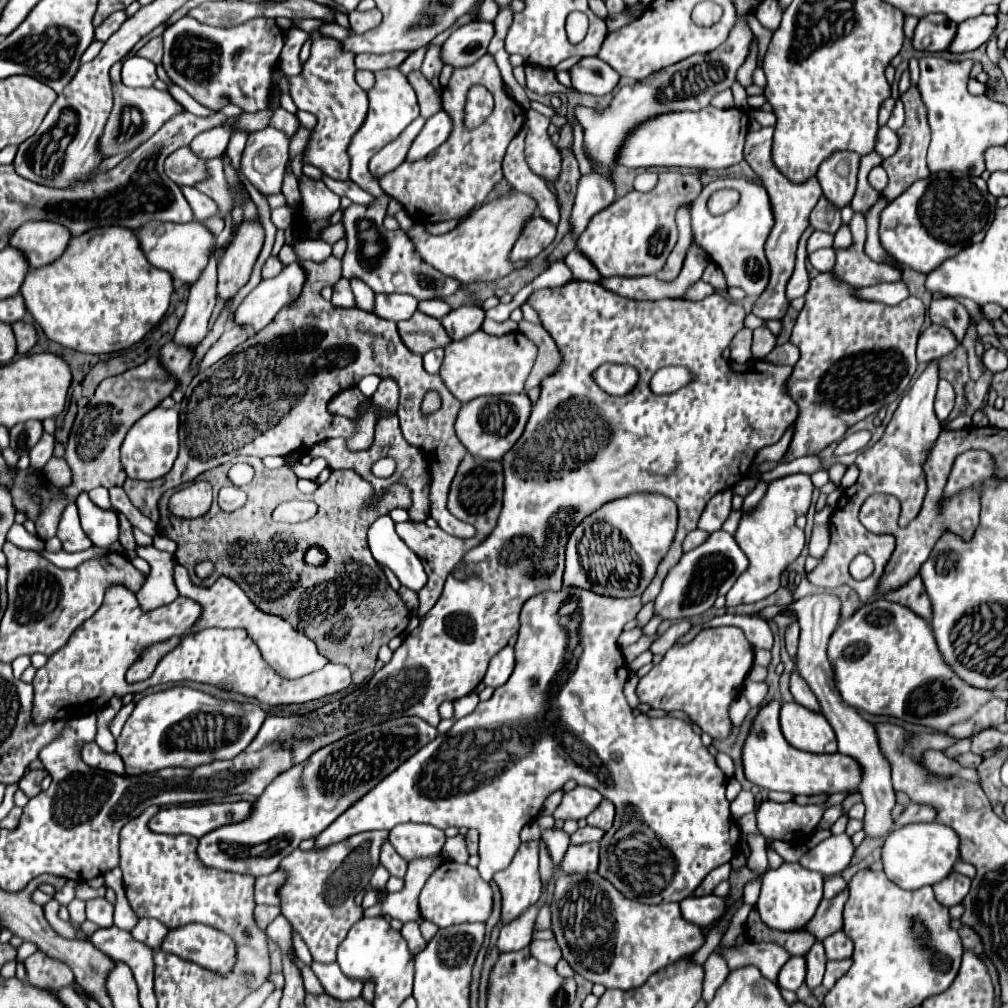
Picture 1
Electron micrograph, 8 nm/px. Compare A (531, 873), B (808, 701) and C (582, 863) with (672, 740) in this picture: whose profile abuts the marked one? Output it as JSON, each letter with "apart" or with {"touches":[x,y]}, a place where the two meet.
{"A":{"touches":[509,863]},"B":"apart","C":{"touches":[598,856]}}

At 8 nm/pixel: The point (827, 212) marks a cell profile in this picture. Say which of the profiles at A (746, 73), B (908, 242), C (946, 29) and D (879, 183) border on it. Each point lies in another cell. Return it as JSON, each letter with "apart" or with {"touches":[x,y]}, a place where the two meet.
{"A":"apart","B":"apart","C":"apart","D":"apart"}

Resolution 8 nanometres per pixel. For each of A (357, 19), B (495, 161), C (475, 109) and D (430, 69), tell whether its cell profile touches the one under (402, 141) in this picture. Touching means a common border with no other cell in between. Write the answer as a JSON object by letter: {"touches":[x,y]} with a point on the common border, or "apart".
{"A":"apart","B":{"touches":[393,169]},"C":"apart","D":"apart"}

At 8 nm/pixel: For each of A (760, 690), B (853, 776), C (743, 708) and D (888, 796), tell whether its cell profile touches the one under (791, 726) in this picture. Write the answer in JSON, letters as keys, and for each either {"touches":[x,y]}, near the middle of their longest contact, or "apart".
{"A":"apart","B":{"touches":[791,744]},"C":"apart","D":{"touches":[831,728]}}

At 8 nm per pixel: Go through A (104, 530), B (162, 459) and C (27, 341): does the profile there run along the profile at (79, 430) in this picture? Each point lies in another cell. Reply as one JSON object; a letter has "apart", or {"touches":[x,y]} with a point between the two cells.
{"A":{"touches":[78,495]},"B":{"touches":[125,437]},"C":"apart"}

